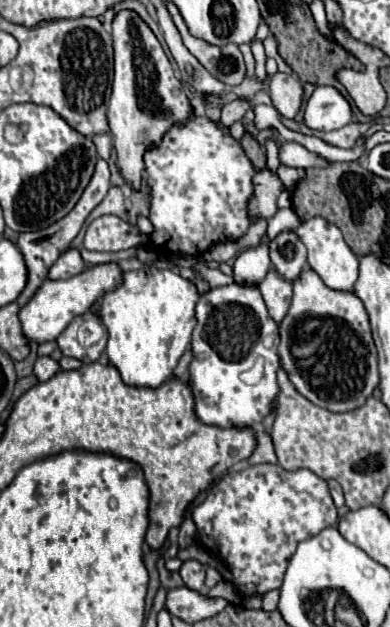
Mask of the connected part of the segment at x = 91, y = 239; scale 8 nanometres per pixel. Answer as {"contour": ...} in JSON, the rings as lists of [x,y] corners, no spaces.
{"contour":[[[103,215],[89,223],[85,229],[83,245],[89,251],[107,251],[117,253],[123,249],[139,247],[143,243],[143,235],[131,223],[121,221],[115,215]]]}

